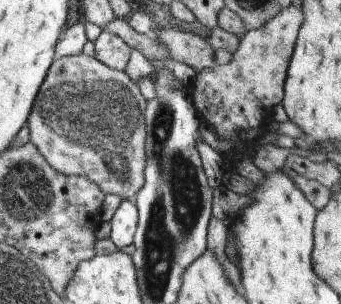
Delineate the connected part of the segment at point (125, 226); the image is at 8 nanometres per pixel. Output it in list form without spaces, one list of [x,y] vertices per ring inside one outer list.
[[[121,200],[109,222],[109,239],[120,251],[131,245],[137,225],[137,210],[133,201]]]

